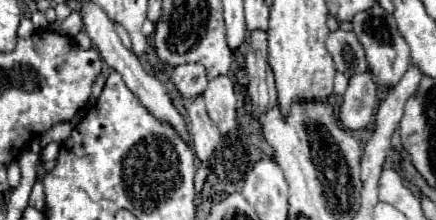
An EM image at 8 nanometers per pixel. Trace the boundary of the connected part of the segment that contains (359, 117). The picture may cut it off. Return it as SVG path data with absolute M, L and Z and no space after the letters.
M370 71L352 75L338 113L342 125L350 131L364 129L374 115L376 99L378 99L378 85L374 75Z

